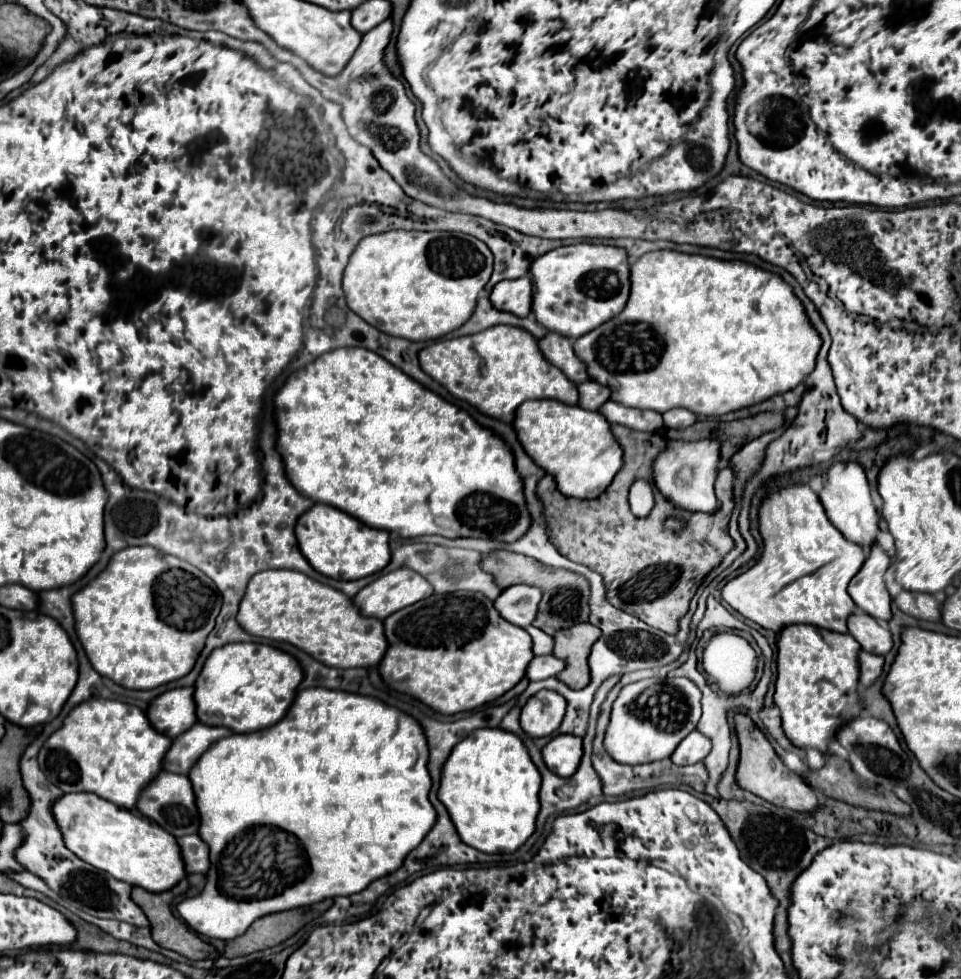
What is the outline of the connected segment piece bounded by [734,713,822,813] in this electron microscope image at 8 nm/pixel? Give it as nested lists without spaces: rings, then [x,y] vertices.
[[[736,713],[734,721],[736,721],[736,735],[740,741],[740,765],[738,765],[738,773],[736,773],[738,785],[776,807],[792,809],[798,813],[812,813],[814,809],[818,809],[822,805],[818,793],[806,783],[806,779],[800,773],[794,775],[782,763],[782,759],[776,755],[774,747],[770,745],[766,735],[756,727],[756,723],[744,713]]]

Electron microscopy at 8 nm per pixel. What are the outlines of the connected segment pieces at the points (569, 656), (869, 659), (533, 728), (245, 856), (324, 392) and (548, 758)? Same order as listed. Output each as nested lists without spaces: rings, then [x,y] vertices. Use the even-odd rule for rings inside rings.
[[[590,623],[574,625],[554,635],[554,655],[566,663],[566,669],[558,675],[558,679],[564,681],[568,687],[584,689],[590,683],[588,655],[600,635],[600,629]]]
[[[860,651],[860,683],[864,687],[874,685],[876,679],[880,679],[880,675],[882,675],[882,665],[884,665],[882,657]]]
[[[540,691],[524,705],[520,725],[530,737],[550,737],[566,715],[566,699],[556,691]]]
[[[312,687],[312,689],[298,691],[286,717],[272,727],[254,731],[254,733],[234,733],[230,737],[224,737],[188,773],[194,785],[194,793],[198,795],[198,811],[200,811],[200,821],[202,821],[198,835],[210,847],[210,871],[208,871],[208,881],[206,881],[204,891],[198,897],[184,899],[178,905],[180,917],[196,933],[204,937],[234,939],[242,935],[258,917],[264,917],[266,913],[278,913],[286,909],[314,905],[328,897],[354,895],[366,889],[372,881],[394,873],[396,869],[400,869],[404,857],[422,843],[422,839],[434,827],[434,821],[436,821],[436,809],[432,807],[428,799],[428,793],[432,787],[432,777],[428,773],[428,755],[430,751],[426,745],[426,733],[420,721],[414,719],[412,715],[396,707],[390,707],[376,697],[348,693],[348,691],[332,691],[324,687]]]
[[[338,349],[334,353],[324,353],[318,361],[312,361],[312,365],[308,365],[306,369],[290,377],[286,385],[276,393],[274,403],[276,403],[276,417],[278,417],[278,451],[286,461],[286,475],[302,495],[310,497],[316,503],[332,505],[356,517],[364,525],[396,531],[404,539],[420,537],[420,535],[440,535],[448,539],[476,537],[476,539],[494,539],[498,543],[514,543],[522,539],[532,525],[528,505],[524,499],[524,483],[520,473],[516,471],[512,447],[492,429],[478,425],[464,409],[444,401],[438,393],[426,389],[412,377],[406,377],[406,373],[402,373],[398,367],[390,365],[386,359],[378,357],[376,353],[370,353],[368,349]],[[440,519],[448,521],[448,525],[446,527],[436,525],[436,521]]]
[[[556,735],[544,749],[544,761],[552,773],[558,777],[572,777],[582,761],[582,737],[574,735]]]

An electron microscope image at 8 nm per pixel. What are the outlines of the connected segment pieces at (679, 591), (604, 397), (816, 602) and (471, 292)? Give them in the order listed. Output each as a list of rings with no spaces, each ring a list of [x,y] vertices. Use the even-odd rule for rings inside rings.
[[[612,425],[612,429],[624,449],[624,467],[618,471],[618,477],[614,477],[608,493],[602,493],[596,499],[576,499],[562,495],[552,475],[546,475],[538,483],[538,495],[546,507],[548,531],[564,557],[582,563],[604,577],[608,601],[614,607],[634,613],[654,629],[676,635],[678,621],[686,615],[690,599],[704,577],[734,549],[728,521],[734,511],[732,487],[736,473],[728,467],[718,471],[714,491],[720,507],[712,515],[674,507],[660,491],[656,491],[656,505],[650,515],[634,517],[628,505],[628,489],[636,479],[654,479],[654,459],[666,449],[668,439],[662,433],[632,431],[624,425]],[[668,515],[684,517],[688,529],[680,533],[666,531],[662,521]]]
[[[586,381],[582,385],[578,385],[578,393],[580,393],[580,405],[584,409],[592,409],[598,411],[608,399],[610,399],[610,387],[600,385],[596,381]]]
[[[792,485],[768,495],[760,507],[760,535],[764,539],[760,561],[750,571],[732,579],[722,589],[722,599],[744,619],[754,621],[756,625],[770,629],[776,635],[780,635],[784,627],[800,623],[814,625],[832,633],[848,633],[848,619],[856,613],[856,605],[846,589],[850,579],[864,565],[866,553],[862,547],[850,545],[850,541],[846,541],[838,529],[834,529],[812,489],[808,485]]]
[[[388,231],[364,237],[344,271],[348,307],[378,331],[408,341],[434,341],[462,327],[474,313],[478,293],[492,275],[492,251],[476,237],[444,231]]]

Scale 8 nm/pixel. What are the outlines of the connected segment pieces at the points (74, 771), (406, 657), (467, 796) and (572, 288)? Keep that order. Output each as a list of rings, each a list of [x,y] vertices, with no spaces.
[[[90,699],[76,705],[58,729],[40,749],[40,769],[64,793],[96,793],[98,797],[136,809],[142,791],[162,771],[162,761],[172,739],[158,733],[146,713],[136,705],[114,699]]]
[[[456,591],[448,595],[434,593],[432,597],[386,617],[384,629],[388,637],[388,651],[378,667],[382,679],[394,689],[418,697],[422,703],[444,715],[474,711],[496,701],[520,683],[534,659],[530,635],[522,627],[500,617],[494,603],[484,593],[476,591]]]
[[[476,729],[466,741],[454,747],[454,753],[446,759],[446,769],[442,769],[442,783],[438,799],[446,805],[458,835],[466,845],[482,853],[514,853],[528,837],[536,831],[536,817],[540,813],[540,787],[542,775],[530,759],[530,753],[522,739],[506,729]]]
[[[576,243],[544,253],[530,267],[534,277],[534,319],[548,331],[578,339],[614,319],[630,297],[630,263],[622,247]]]

